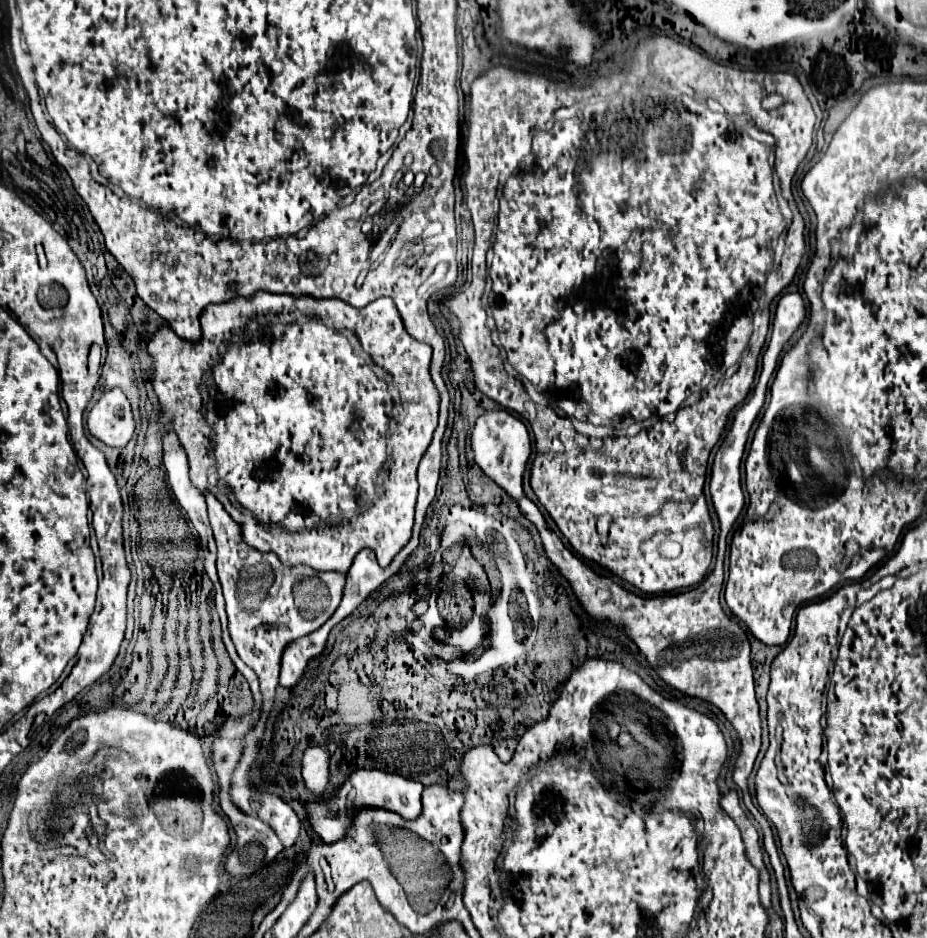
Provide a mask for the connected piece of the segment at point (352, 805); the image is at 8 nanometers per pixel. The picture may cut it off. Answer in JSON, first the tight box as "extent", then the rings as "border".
{"extent":[307,770,423,844],"border":[[[357,770],[341,786],[337,798],[333,798],[329,802],[309,804],[307,814],[309,814],[309,822],[315,828],[315,832],[327,844],[333,844],[333,842],[339,842],[341,838],[345,838],[345,834],[349,832],[349,826],[353,824],[353,818],[355,818],[357,810],[363,810],[363,808],[391,810],[391,812],[399,814],[403,820],[417,820],[421,816],[421,810],[423,810],[421,792],[423,792],[423,786],[419,782],[407,780],[403,776],[387,774],[383,770]]]}

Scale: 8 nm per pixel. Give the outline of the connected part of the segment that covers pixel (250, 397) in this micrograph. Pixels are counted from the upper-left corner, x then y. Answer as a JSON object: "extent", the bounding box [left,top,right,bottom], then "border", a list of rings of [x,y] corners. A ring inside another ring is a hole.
{"extent":[147,292,441,574],"border":[[[257,292],[253,294],[253,298],[237,296],[221,304],[209,304],[201,312],[201,338],[197,342],[179,338],[169,326],[159,328],[147,342],[147,354],[153,360],[153,366],[149,368],[149,380],[161,404],[161,436],[165,436],[167,428],[173,428],[173,432],[177,434],[189,458],[189,476],[193,486],[199,488],[199,460],[201,456],[205,456],[205,438],[211,438],[215,470],[213,474],[209,474],[209,482],[213,482],[213,486],[219,486],[221,478],[229,500],[247,510],[241,510],[241,518],[233,518],[241,524],[243,542],[259,552],[277,554],[281,564],[289,568],[305,564],[317,572],[341,574],[349,572],[353,558],[363,548],[373,550],[379,566],[387,568],[397,552],[411,540],[417,500],[417,466],[431,444],[441,402],[429,372],[431,352],[433,348],[429,344],[417,342],[407,334],[401,314],[393,306],[391,298],[379,298],[365,308],[355,308],[337,298],[317,300],[311,296],[297,298],[269,292]],[[284,314],[313,314],[317,318],[311,316],[303,322],[275,324],[284,322]],[[261,315],[269,316],[271,322],[261,322],[261,318],[258,318]],[[321,318],[335,330],[325,326]],[[241,322],[249,324],[245,326],[245,330],[235,332],[225,342],[221,360],[213,366],[221,338],[225,338],[225,334],[229,334],[233,326],[241,326]],[[347,330],[353,330],[363,348],[373,356],[373,362],[393,376],[399,394],[397,391],[389,393],[387,382],[373,372],[371,362],[355,354],[349,338],[341,334]],[[209,366],[213,366],[213,370],[209,372],[209,378],[213,378],[213,388],[217,390],[217,394],[221,394],[221,398],[215,398],[217,404],[213,404],[213,420],[209,418],[209,414],[205,414],[211,430],[203,422],[203,416],[199,412],[201,394],[197,390],[197,384]],[[387,430],[393,458],[389,472],[385,474],[383,494],[379,498],[375,484],[379,472],[387,470]],[[215,472],[219,474],[219,478],[215,478]]]}

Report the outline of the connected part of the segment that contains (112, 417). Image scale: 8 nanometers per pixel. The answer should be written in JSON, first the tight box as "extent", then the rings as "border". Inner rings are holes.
{"extent":[87,388,135,448],"border":[[[119,388],[103,392],[87,416],[89,432],[107,446],[123,448],[133,436],[135,422],[131,406]]]}

